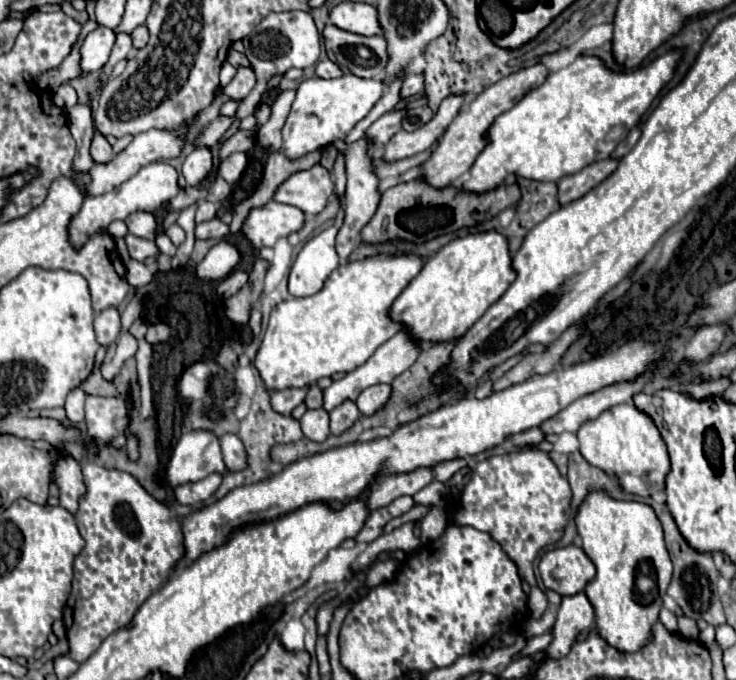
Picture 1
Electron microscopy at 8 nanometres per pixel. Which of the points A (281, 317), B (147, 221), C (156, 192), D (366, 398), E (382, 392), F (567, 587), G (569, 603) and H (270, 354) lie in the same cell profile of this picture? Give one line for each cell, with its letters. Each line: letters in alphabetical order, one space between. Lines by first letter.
A H
B
C
D E
F
G

